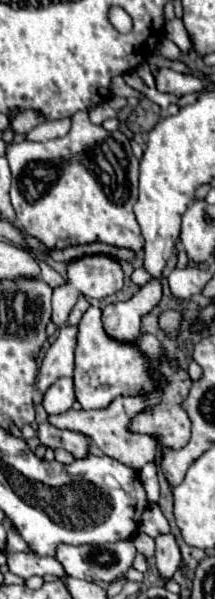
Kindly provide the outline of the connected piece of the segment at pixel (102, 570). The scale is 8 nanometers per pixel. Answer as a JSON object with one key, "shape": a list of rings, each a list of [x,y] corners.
{"shape":[[[121,540],[113,544],[85,544],[85,546],[57,546],[57,562],[73,578],[93,580],[93,582],[113,582],[121,578],[135,558],[137,550],[131,540]]]}

